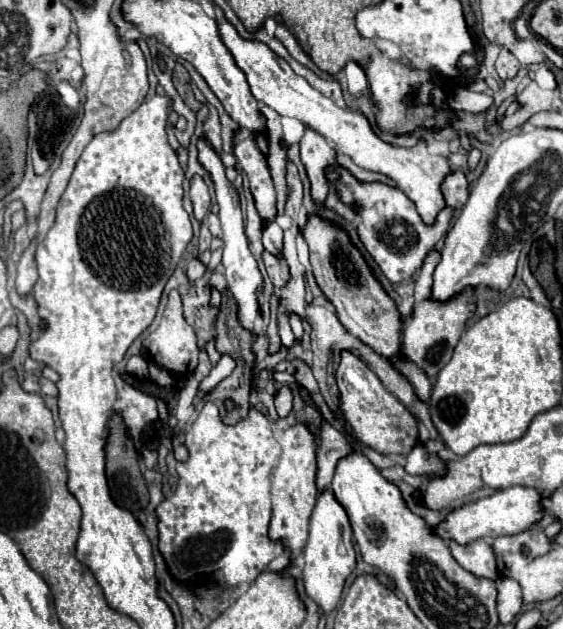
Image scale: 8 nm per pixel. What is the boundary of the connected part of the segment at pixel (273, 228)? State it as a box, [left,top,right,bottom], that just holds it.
[263,221,283,255]

